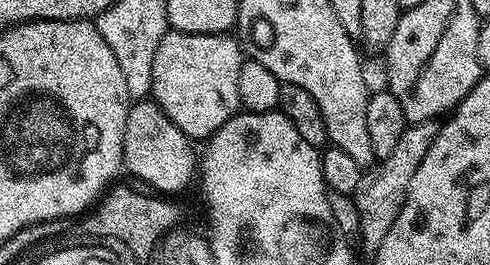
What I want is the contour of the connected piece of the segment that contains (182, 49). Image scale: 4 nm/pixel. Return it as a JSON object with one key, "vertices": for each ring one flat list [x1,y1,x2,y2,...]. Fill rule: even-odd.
{"vertices":[[171,30,160,38,160,46,156,46,150,87,152,99,191,141,209,141,216,130,239,111,238,79,244,53,232,37,230,34,213,36]]}

